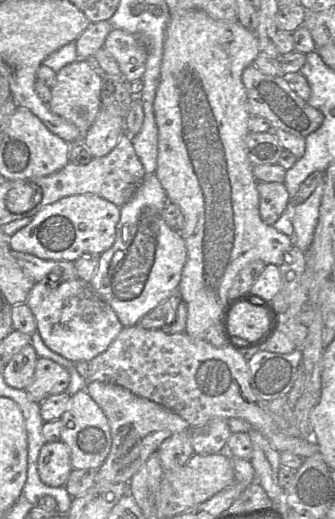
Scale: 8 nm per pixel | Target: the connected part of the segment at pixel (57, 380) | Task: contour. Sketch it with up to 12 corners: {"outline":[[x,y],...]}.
{"outline":[[38,357],[26,392],[36,402],[66,392],[70,374]]}

